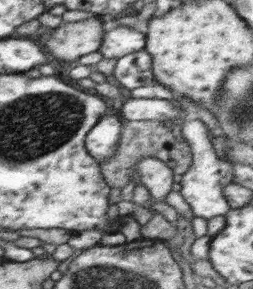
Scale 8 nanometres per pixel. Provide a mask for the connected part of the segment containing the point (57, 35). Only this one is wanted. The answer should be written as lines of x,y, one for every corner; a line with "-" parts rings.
101,17
86,18
74,23
66,22
50,30
44,39
48,51
56,59
76,61
82,55
98,51
103,40
104,20

